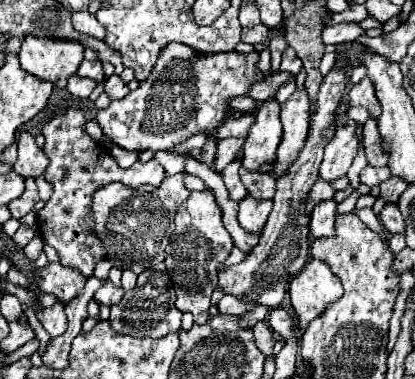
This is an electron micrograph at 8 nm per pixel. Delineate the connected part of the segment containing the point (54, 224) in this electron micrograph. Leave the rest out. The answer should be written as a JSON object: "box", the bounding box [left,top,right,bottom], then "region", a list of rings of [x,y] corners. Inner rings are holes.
{"box":[37,110,165,276],"region":[[[67,110],[65,114],[61,116],[55,116],[51,118],[45,126],[43,126],[43,136],[45,136],[45,146],[43,146],[43,152],[45,156],[49,158],[49,166],[45,170],[45,178],[53,184],[53,196],[49,198],[49,202],[45,204],[43,210],[37,212],[37,226],[45,238],[45,242],[49,246],[53,246],[59,256],[61,256],[61,264],[65,266],[71,266],[71,268],[77,268],[83,276],[93,276],[93,268],[99,260],[105,258],[105,248],[101,244],[101,240],[97,240],[97,232],[93,232],[93,210],[91,210],[91,202],[93,202],[93,192],[103,188],[105,184],[111,184],[111,182],[121,182],[129,188],[139,188],[143,184],[151,184],[153,188],[157,188],[157,184],[161,184],[161,180],[165,178],[165,170],[163,166],[157,162],[157,160],[149,160],[147,164],[143,162],[135,162],[131,168],[123,170],[117,166],[115,158],[97,142],[93,142],[87,132],[85,132],[85,116],[81,110]]]}

